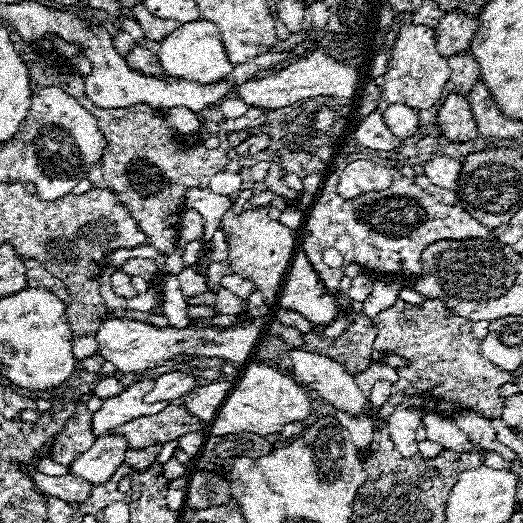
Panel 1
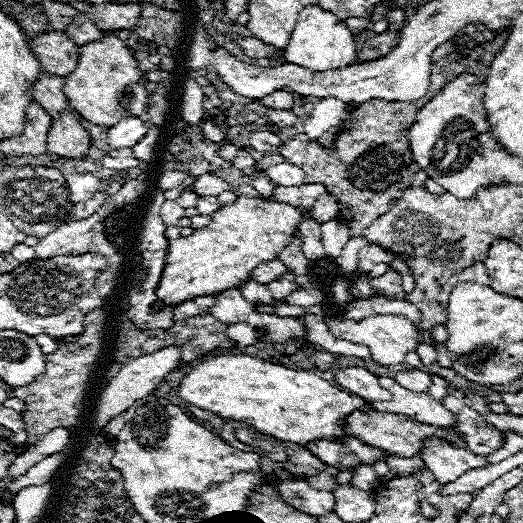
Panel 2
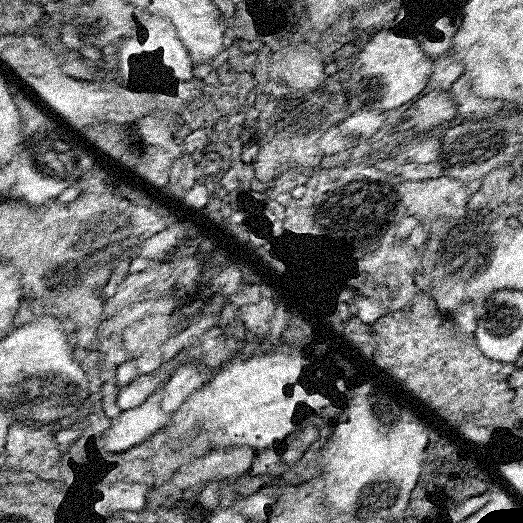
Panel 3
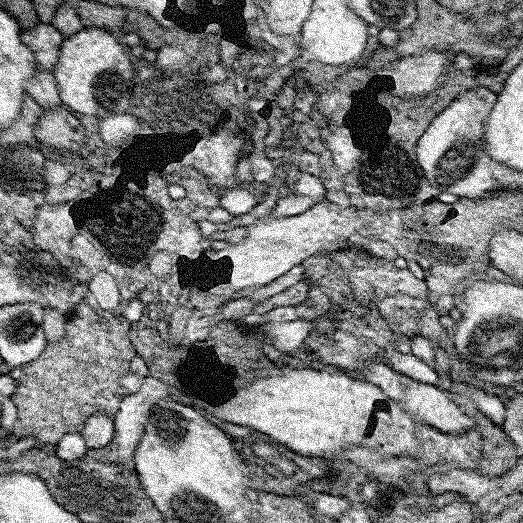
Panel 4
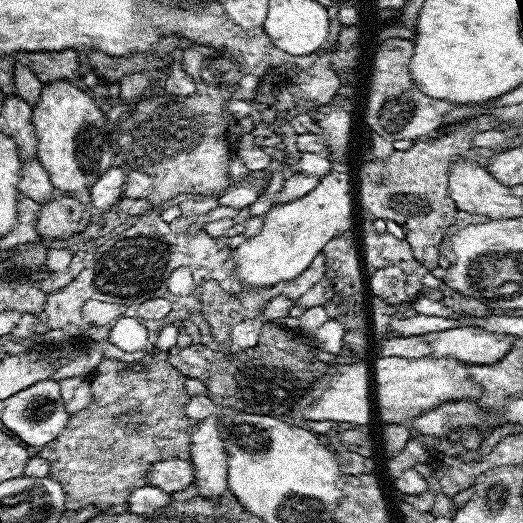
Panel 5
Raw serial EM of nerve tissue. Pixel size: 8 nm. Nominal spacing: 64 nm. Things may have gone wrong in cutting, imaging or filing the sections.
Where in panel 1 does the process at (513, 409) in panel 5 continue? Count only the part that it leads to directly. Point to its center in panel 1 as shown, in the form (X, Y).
(99, 462)

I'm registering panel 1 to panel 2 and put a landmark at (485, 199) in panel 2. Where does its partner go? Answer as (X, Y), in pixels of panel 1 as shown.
(26, 200)

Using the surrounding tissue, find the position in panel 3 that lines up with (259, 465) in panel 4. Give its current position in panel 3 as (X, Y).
(317, 448)

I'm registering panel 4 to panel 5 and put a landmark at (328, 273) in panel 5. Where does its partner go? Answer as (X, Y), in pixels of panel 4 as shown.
(305, 281)

